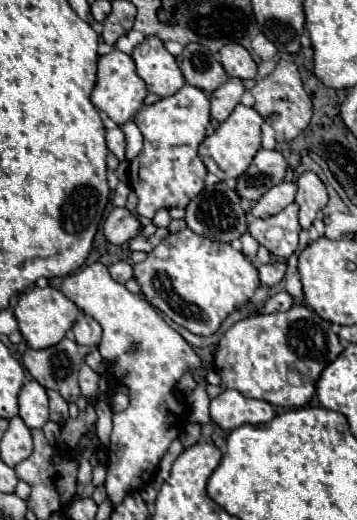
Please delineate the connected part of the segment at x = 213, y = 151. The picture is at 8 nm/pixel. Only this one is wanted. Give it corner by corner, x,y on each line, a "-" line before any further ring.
238,104
234,108
234,112
230,114
230,118
226,122
222,122
216,132
206,136
206,140
201,142
198,148
198,155
208,172
220,176
221,181
242,176
246,172
246,166
250,166
250,162
254,160
254,154
260,150
262,124
264,124
264,118
254,108

